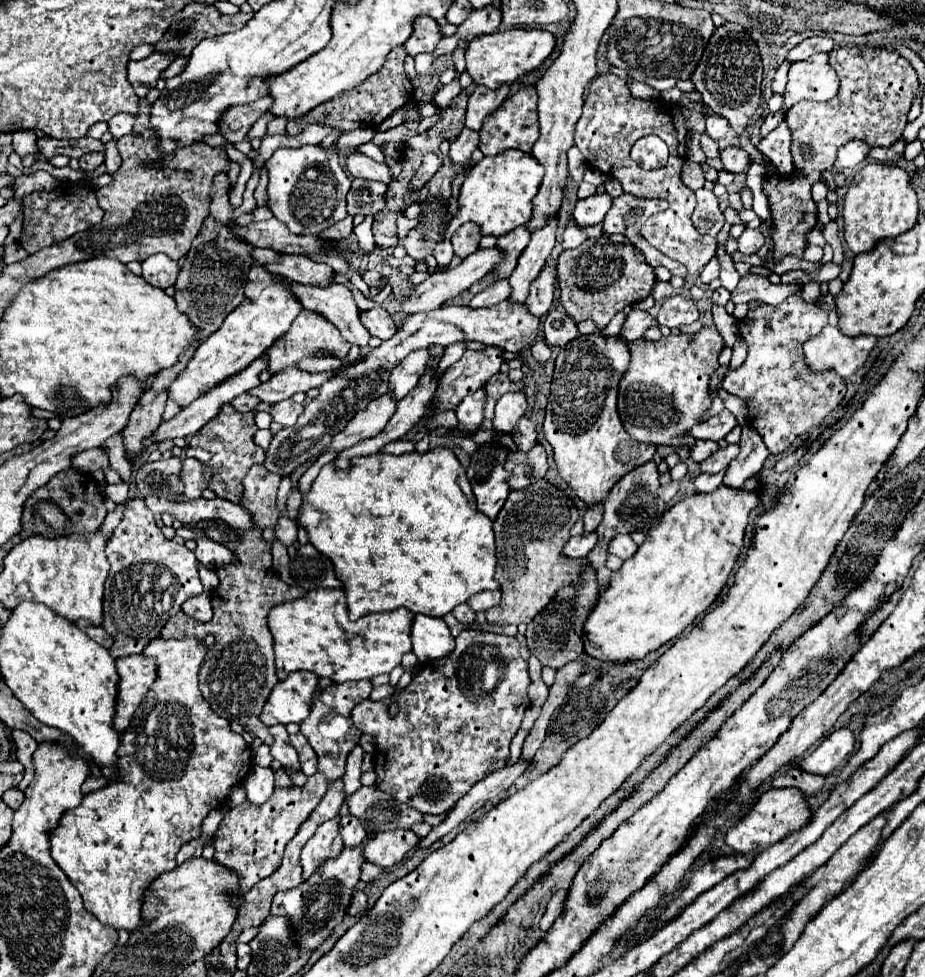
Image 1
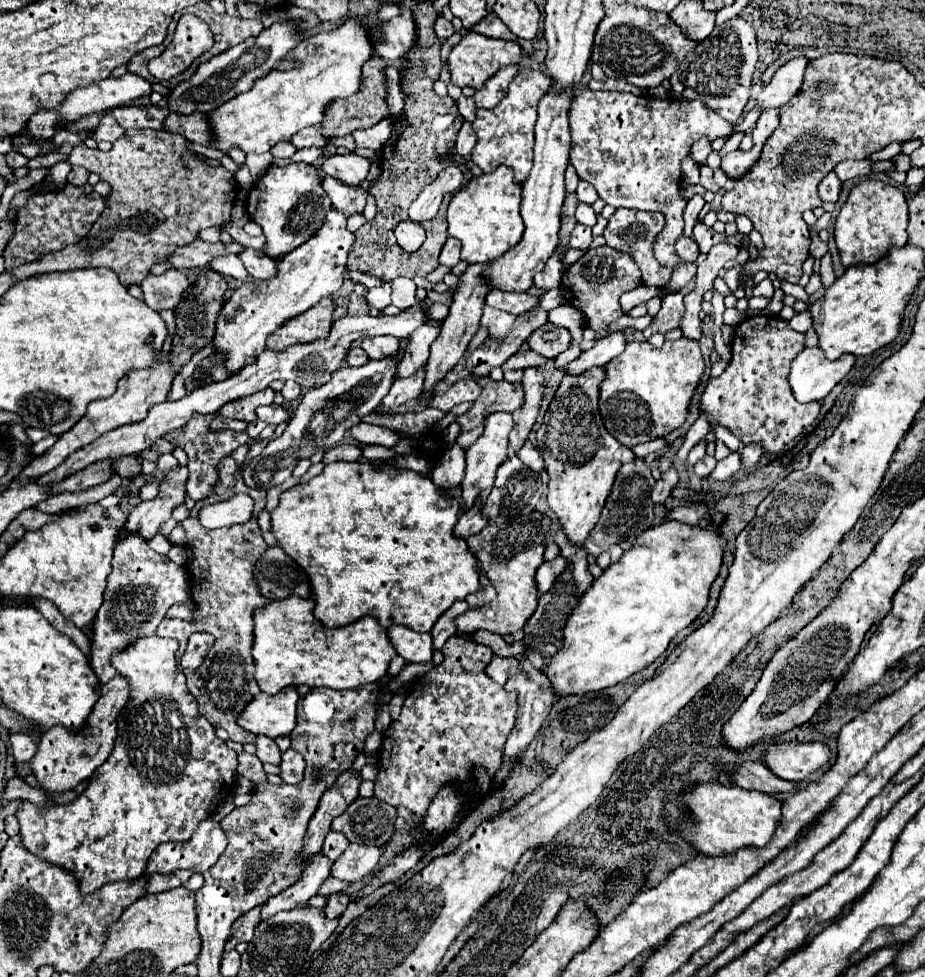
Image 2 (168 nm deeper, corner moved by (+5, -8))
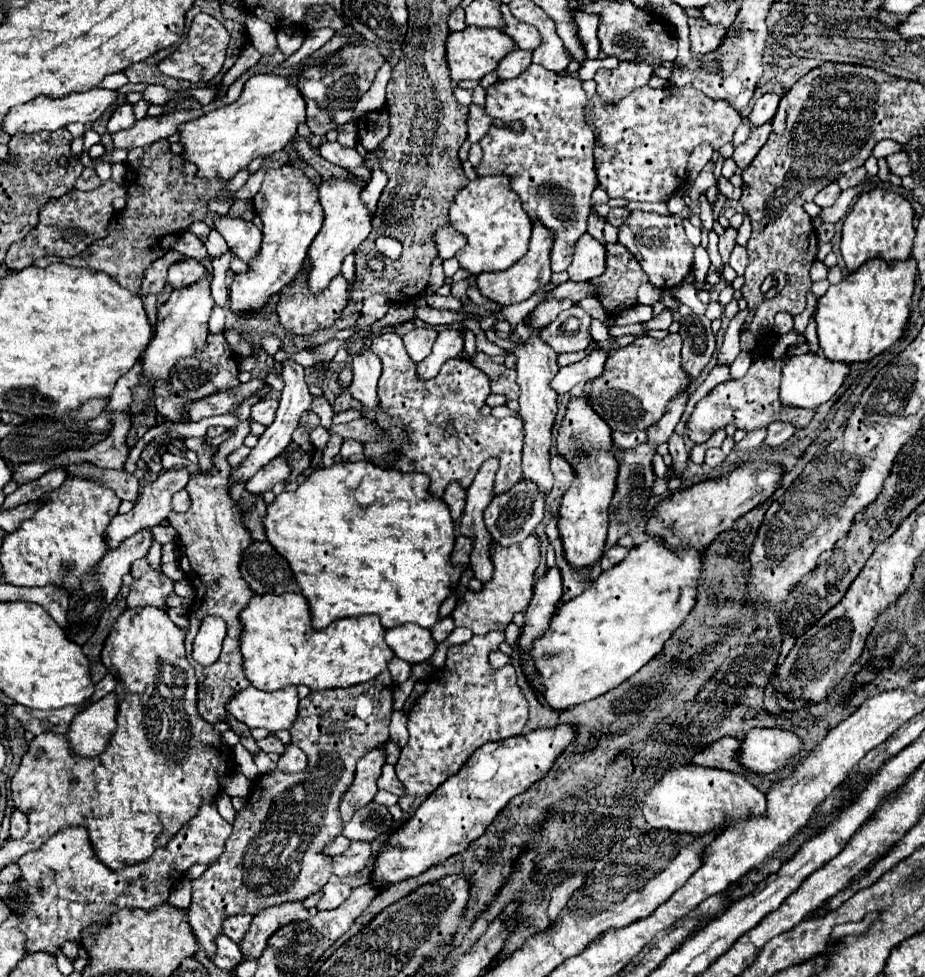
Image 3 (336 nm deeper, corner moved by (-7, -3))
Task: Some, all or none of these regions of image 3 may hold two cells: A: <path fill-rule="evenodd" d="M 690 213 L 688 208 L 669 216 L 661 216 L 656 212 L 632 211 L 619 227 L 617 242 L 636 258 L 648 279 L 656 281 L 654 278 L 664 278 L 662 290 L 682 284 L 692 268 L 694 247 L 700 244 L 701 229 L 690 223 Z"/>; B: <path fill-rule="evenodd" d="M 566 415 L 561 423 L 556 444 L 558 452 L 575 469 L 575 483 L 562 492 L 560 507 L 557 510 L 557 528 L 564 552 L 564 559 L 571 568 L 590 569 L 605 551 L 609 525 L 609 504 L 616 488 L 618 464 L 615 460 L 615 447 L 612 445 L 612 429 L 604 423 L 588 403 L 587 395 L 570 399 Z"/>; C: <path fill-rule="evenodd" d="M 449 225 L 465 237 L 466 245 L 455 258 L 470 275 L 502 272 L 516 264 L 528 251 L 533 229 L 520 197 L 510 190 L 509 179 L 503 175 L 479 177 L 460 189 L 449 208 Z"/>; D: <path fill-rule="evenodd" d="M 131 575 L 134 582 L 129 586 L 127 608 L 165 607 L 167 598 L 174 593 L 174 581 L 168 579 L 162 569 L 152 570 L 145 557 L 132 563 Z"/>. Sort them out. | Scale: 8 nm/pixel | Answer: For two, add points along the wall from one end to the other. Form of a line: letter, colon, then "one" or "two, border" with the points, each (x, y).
A: two, border (688, 219), (682, 225), (686, 237), (693, 247)
B: one
C: one
D: one

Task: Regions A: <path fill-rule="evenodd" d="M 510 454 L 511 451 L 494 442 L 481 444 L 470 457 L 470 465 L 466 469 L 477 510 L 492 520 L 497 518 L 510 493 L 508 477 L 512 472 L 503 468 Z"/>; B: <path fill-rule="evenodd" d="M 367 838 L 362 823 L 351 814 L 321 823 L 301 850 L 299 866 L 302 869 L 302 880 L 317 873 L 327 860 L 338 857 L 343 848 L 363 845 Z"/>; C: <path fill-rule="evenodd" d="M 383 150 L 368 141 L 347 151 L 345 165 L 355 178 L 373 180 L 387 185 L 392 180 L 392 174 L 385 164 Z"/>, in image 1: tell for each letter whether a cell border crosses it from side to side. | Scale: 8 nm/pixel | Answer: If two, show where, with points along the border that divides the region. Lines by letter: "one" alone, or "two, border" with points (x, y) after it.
A: one
B: two, border (339, 816), (337, 831), (344, 847)
C: two, border (354, 149), (378, 162), (384, 162)

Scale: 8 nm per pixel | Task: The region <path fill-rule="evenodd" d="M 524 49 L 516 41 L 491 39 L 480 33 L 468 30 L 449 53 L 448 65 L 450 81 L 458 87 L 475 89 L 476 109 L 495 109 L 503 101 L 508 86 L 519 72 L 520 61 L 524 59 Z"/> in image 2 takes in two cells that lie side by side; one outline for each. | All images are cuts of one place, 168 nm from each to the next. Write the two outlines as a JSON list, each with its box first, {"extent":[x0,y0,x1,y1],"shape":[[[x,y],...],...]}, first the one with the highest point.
[{"extent":[448,30,524,90],"shape":[[[468,30],[462,39],[454,46],[449,53],[448,65],[450,70],[450,81],[458,87],[470,87],[478,90],[490,77],[496,76],[502,68],[507,66],[520,65],[524,59],[524,49],[516,41],[505,39],[491,39],[480,33]]]},{"extent":[474,65,519,109],"shape":[[[510,65],[502,68],[496,73],[496,76],[490,77],[481,89],[474,93],[474,103],[476,109],[495,109],[503,101],[508,91],[508,86],[519,72],[519,66]]]}]

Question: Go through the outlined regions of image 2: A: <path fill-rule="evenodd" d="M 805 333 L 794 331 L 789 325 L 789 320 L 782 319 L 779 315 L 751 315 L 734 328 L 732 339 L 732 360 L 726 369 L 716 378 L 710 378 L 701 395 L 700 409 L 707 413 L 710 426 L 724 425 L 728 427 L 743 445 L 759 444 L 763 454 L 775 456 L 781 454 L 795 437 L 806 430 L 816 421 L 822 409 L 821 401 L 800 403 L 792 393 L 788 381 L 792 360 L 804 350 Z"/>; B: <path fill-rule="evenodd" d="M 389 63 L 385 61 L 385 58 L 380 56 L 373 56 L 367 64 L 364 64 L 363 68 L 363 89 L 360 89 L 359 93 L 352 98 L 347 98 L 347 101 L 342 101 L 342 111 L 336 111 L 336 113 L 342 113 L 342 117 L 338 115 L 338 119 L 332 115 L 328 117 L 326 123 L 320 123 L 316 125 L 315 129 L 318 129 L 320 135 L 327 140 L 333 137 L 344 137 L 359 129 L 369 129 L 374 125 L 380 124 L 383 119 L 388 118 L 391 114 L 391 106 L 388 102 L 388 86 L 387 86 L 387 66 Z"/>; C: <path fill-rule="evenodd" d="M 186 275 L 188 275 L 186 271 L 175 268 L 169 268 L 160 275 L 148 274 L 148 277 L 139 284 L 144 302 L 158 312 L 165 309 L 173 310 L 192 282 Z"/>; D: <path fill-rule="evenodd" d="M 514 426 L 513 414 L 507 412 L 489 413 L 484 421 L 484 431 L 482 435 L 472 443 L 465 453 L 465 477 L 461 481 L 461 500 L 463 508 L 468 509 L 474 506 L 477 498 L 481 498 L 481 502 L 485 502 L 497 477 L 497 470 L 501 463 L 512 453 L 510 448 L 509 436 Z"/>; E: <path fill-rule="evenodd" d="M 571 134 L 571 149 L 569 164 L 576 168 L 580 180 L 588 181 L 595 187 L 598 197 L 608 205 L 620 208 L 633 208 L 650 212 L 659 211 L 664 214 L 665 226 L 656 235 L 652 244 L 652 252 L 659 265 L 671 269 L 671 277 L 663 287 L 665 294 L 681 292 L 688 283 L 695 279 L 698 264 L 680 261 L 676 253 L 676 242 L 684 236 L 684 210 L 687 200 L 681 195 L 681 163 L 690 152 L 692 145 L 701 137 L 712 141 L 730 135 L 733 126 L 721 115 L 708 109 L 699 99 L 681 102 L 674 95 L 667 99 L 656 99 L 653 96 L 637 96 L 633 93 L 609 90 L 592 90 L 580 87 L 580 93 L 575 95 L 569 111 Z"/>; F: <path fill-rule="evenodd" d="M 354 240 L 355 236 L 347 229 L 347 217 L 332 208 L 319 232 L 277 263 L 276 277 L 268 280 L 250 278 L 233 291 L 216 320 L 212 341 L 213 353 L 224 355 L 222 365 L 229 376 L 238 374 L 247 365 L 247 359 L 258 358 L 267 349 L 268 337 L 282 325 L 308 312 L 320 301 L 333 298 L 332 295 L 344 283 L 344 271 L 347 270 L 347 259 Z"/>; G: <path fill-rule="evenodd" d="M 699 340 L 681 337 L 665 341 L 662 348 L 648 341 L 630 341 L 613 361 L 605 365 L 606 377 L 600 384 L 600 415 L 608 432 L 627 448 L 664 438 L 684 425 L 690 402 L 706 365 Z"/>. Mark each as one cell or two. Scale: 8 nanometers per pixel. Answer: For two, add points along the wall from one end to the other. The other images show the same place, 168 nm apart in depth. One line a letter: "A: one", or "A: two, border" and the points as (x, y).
A: one
B: one
C: one
D: one
E: one
F: one
G: one

